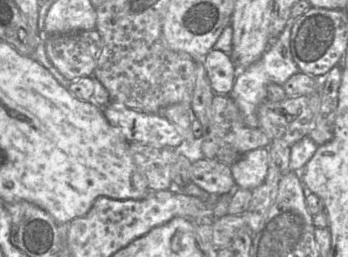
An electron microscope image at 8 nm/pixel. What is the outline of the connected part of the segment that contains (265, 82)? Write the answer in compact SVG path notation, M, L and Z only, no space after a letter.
M289 18L281 34L271 42L262 57L244 71L238 71L230 96L239 108L244 123L250 128L259 127L258 108L267 99L267 86L276 83L281 86L294 74L300 70L294 61L291 49L291 31L295 23L295 18Z

